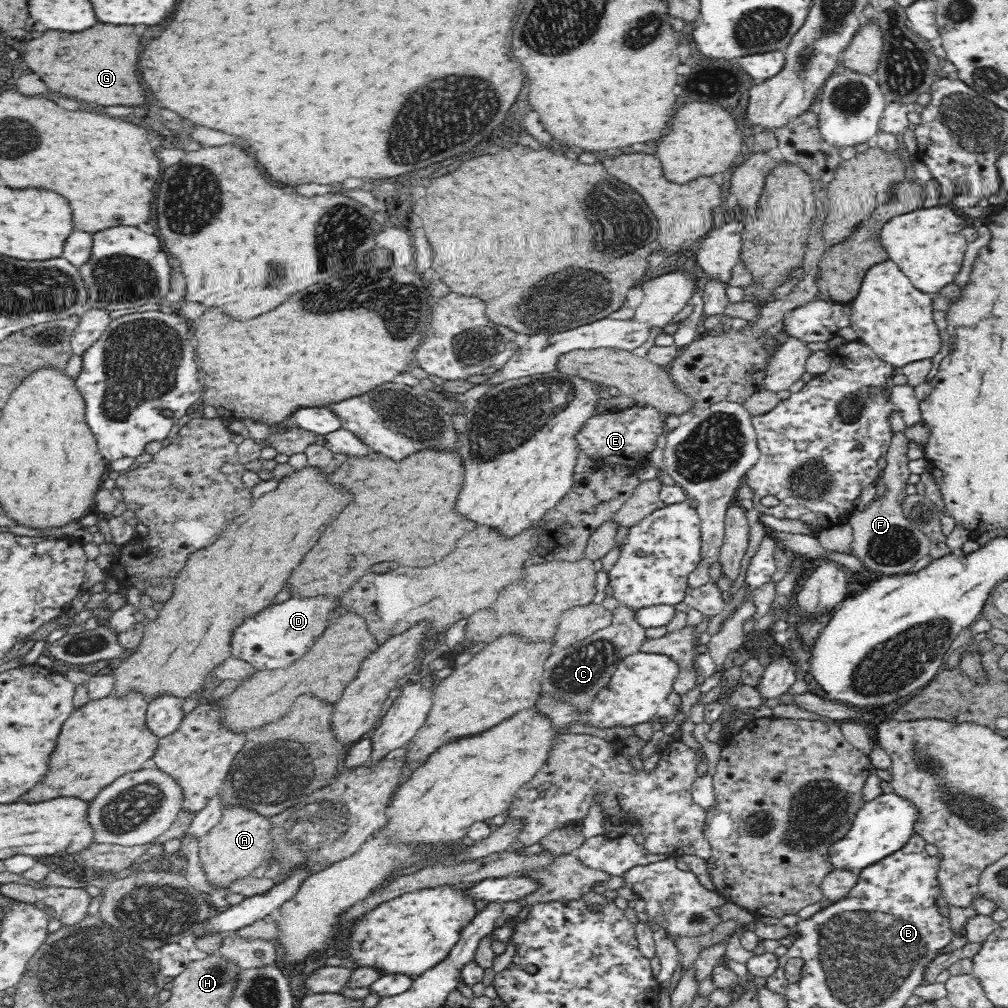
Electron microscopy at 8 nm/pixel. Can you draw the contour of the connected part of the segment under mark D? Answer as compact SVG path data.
M288 600L282 604L270 604L258 616L248 618L232 636L232 656L242 657L254 666L255 670L275 669L289 665L303 655L313 640L322 634L326 624L334 616L328 614L331 600Z

